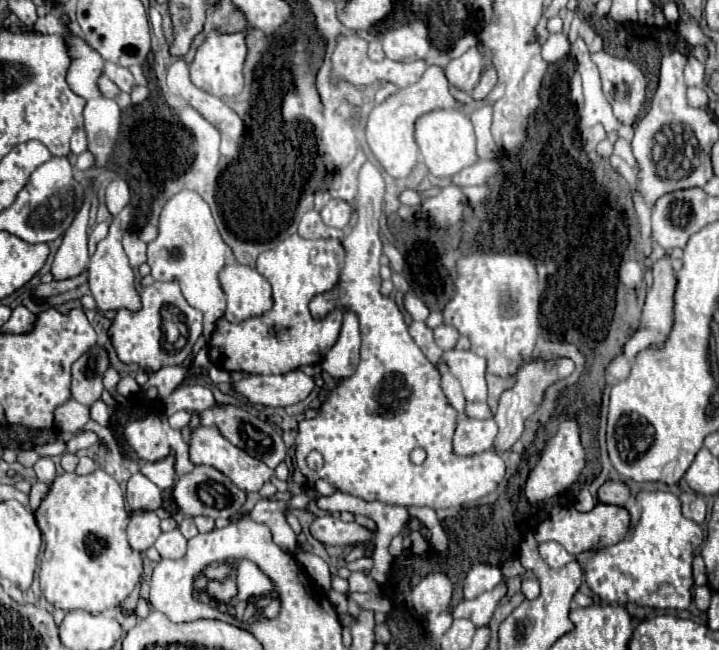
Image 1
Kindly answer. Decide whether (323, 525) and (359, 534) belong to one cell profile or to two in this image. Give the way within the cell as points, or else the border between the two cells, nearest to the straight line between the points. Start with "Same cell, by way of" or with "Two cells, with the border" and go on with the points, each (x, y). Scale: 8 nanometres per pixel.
Same cell, by way of (337, 539)

